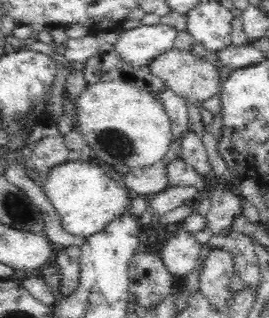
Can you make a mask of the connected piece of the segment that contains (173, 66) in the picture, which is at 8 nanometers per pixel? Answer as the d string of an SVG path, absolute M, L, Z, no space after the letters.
M174 47L167 53L162 53L158 58L155 58L155 61L148 65L148 69L150 73L159 77L166 87L173 89L176 94L186 98L192 104L203 103L221 92L220 76L223 71L220 70L220 66L193 54L190 49L181 51Z

